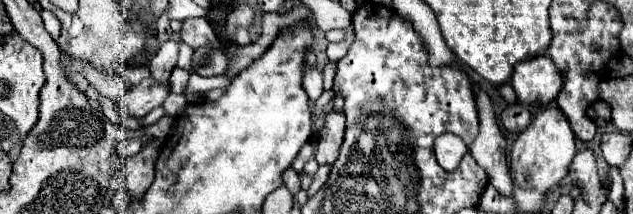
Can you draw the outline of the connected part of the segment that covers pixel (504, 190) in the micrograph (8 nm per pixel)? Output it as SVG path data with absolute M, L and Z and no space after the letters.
M480 87L474 89L476 89L478 113L480 113L480 135L472 143L470 153L476 159L476 163L486 171L490 185L502 197L512 197L512 177L508 173L508 163L506 163L504 133L496 125L494 109L490 105L488 95Z

